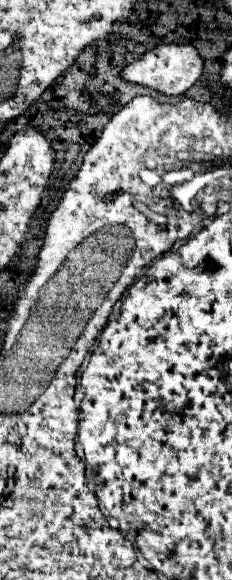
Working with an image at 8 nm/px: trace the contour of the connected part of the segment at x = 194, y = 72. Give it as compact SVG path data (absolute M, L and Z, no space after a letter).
M159 44L153 50L145 52L139 60L127 64L125 70L121 72L121 78L131 84L153 88L167 96L181 96L199 80L201 72L203 72L203 60L191 44Z

